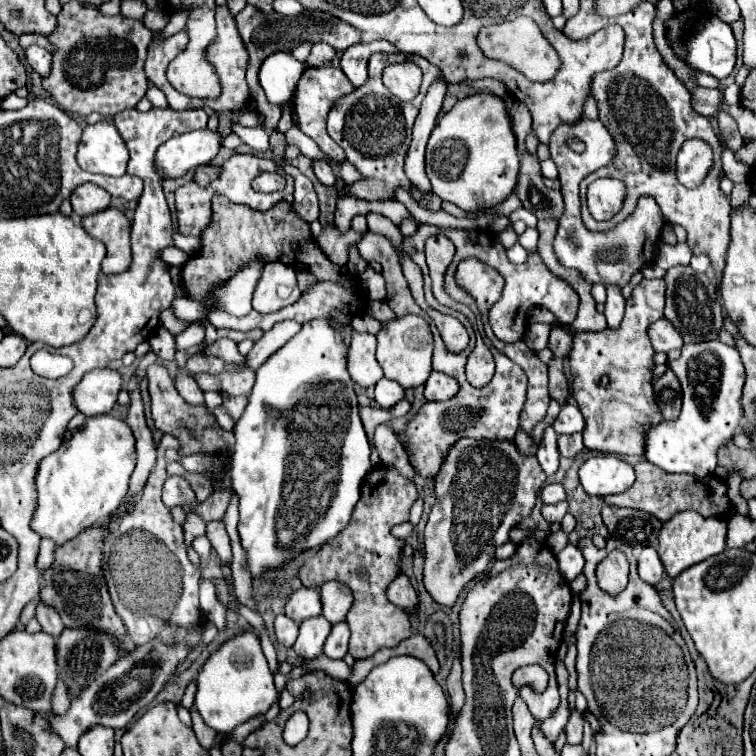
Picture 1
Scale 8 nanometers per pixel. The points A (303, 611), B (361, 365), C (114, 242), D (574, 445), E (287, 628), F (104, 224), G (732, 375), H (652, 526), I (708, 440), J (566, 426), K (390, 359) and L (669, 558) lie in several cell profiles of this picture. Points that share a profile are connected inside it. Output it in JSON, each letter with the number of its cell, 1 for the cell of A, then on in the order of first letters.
{"A":1,"B":2,"C":3,"D":4,"E":5,"F":3,"G":6,"H":7,"I":6,"J":8,"K":9,"L":10}

